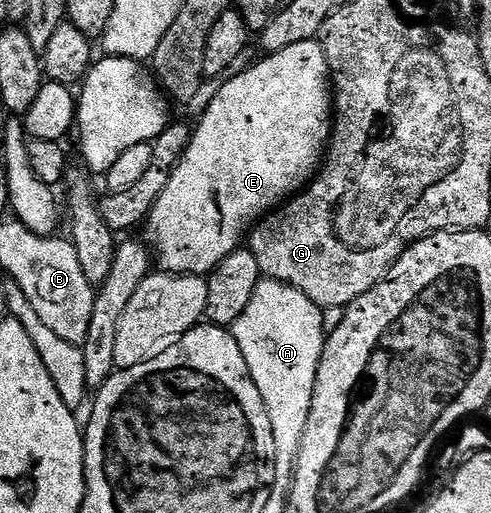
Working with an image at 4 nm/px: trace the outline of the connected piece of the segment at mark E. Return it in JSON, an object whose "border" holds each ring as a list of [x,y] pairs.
{"border":[[[311,40],[292,44],[274,54],[266,54],[263,59],[263,62],[248,67],[243,74],[238,74],[235,78],[227,77],[221,83],[223,86],[215,92],[210,107],[202,114],[202,123],[198,127],[196,125],[193,127],[188,148],[183,152],[178,165],[170,173],[168,184],[164,188],[164,192],[160,192],[160,200],[156,200],[154,210],[150,213],[148,242],[152,247],[152,254],[157,265],[159,262],[162,265],[159,267],[167,274],[206,276],[217,270],[235,250],[243,245],[248,231],[255,223],[265,218],[275,208],[281,207],[287,200],[295,197],[315,177],[316,171],[323,165],[324,155],[327,153],[328,143],[332,137],[332,83],[330,72],[326,69],[326,53],[322,51],[321,41]]]}

